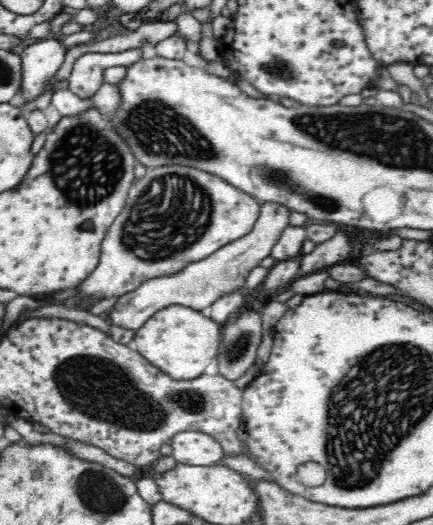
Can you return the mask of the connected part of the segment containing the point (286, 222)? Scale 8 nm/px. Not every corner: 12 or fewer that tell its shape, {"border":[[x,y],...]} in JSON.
{"border":[[260,202],[246,236],[146,280],[104,317],[135,332],[163,308],[242,291],[292,211]]}

